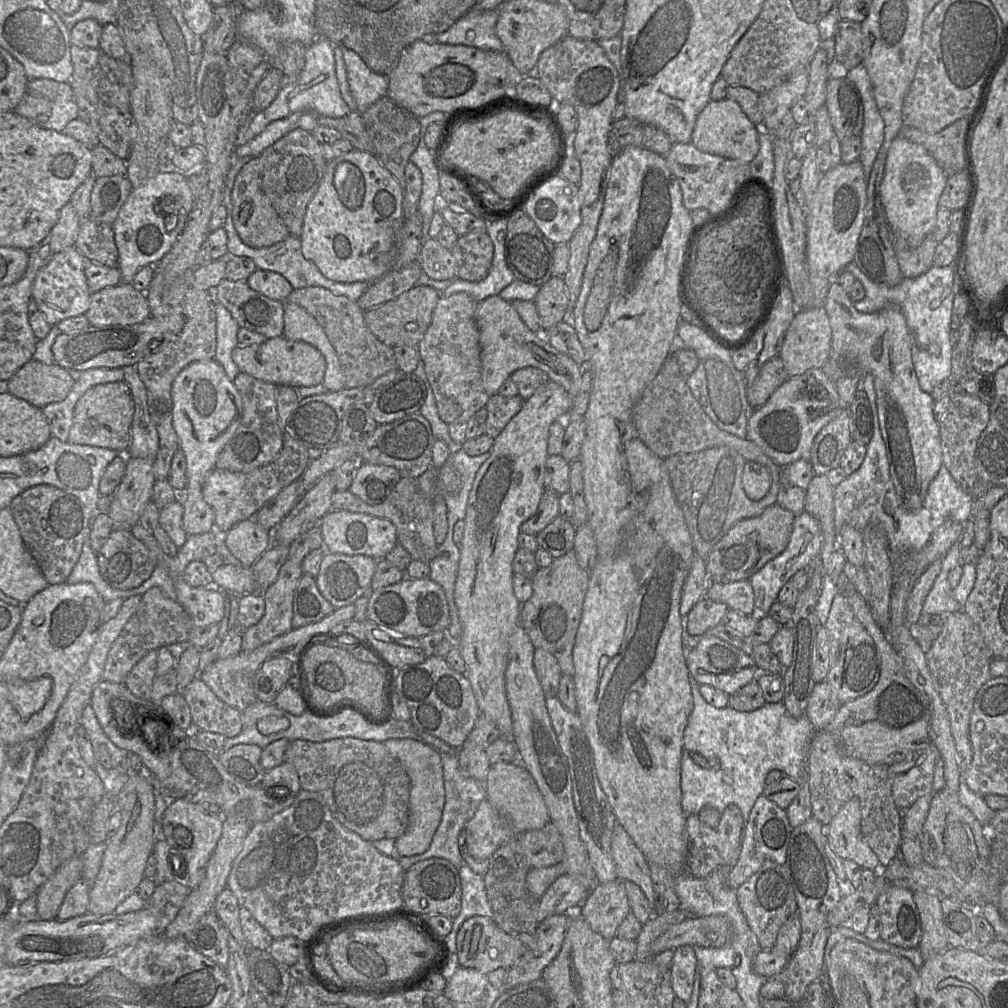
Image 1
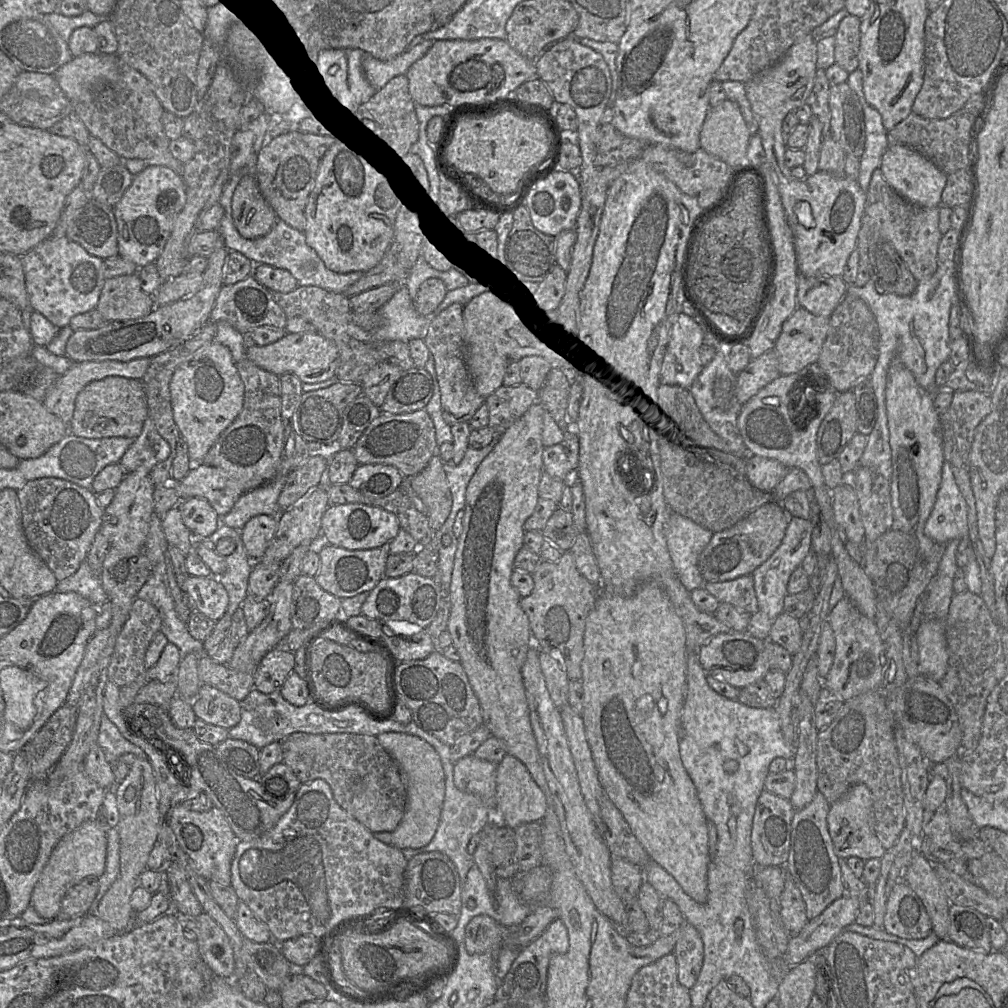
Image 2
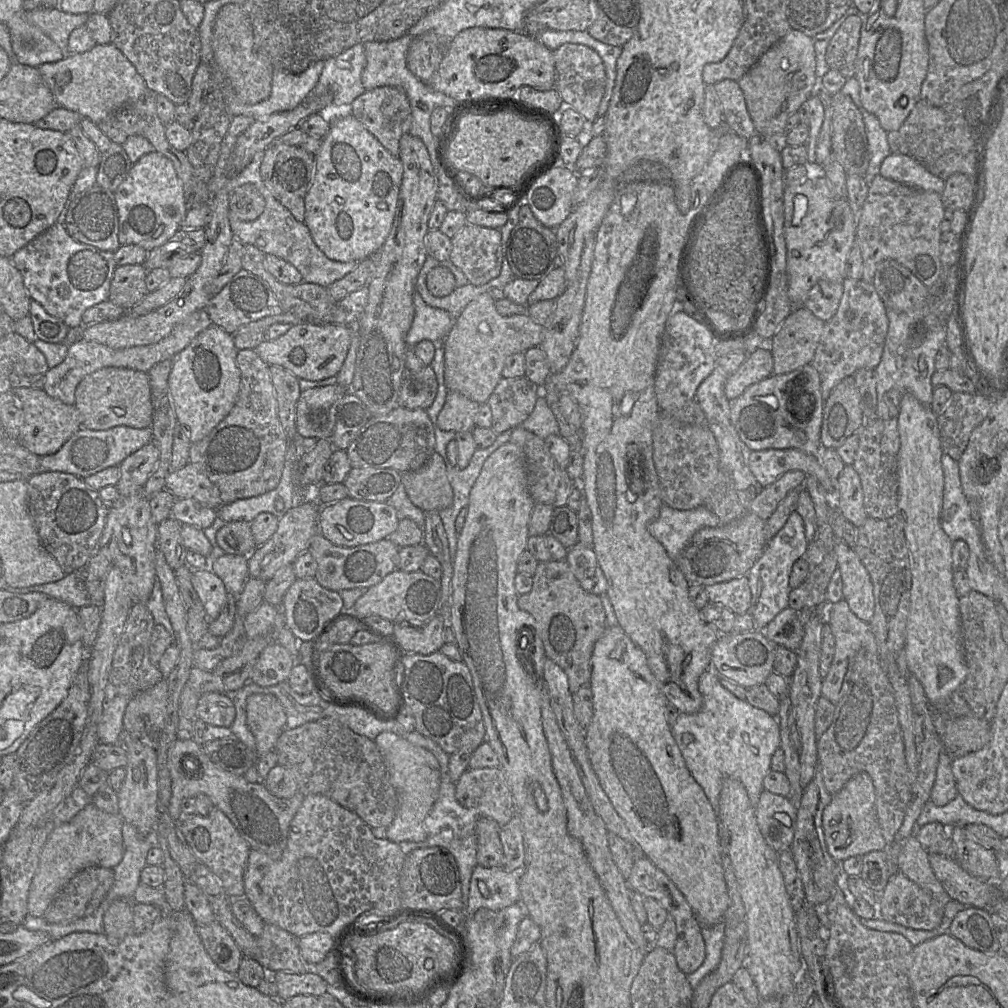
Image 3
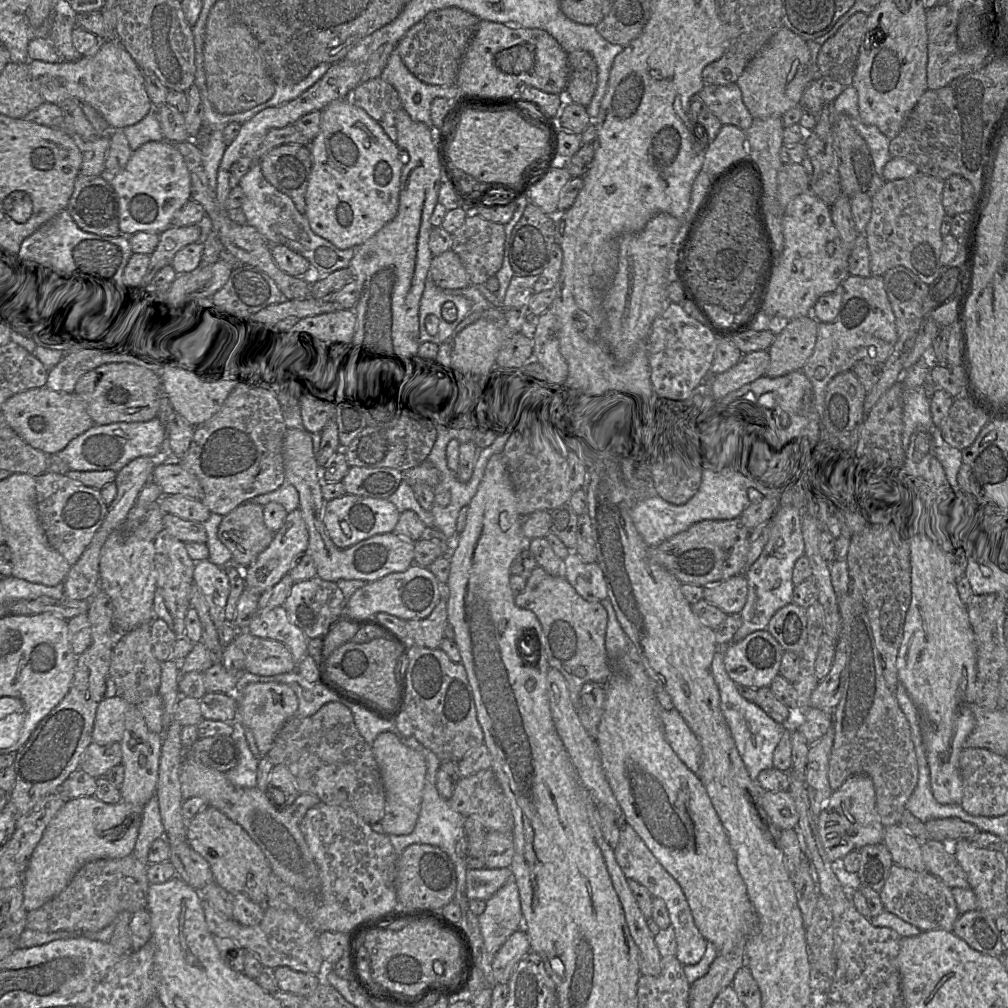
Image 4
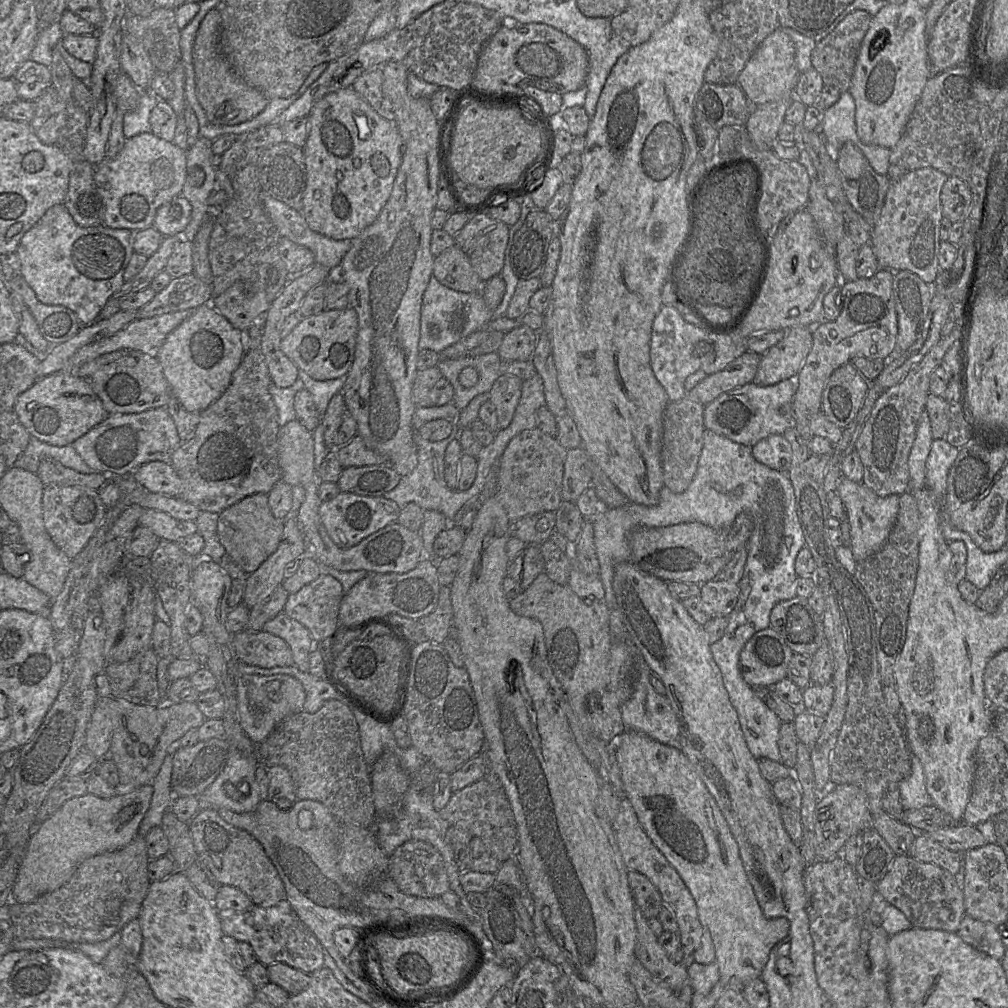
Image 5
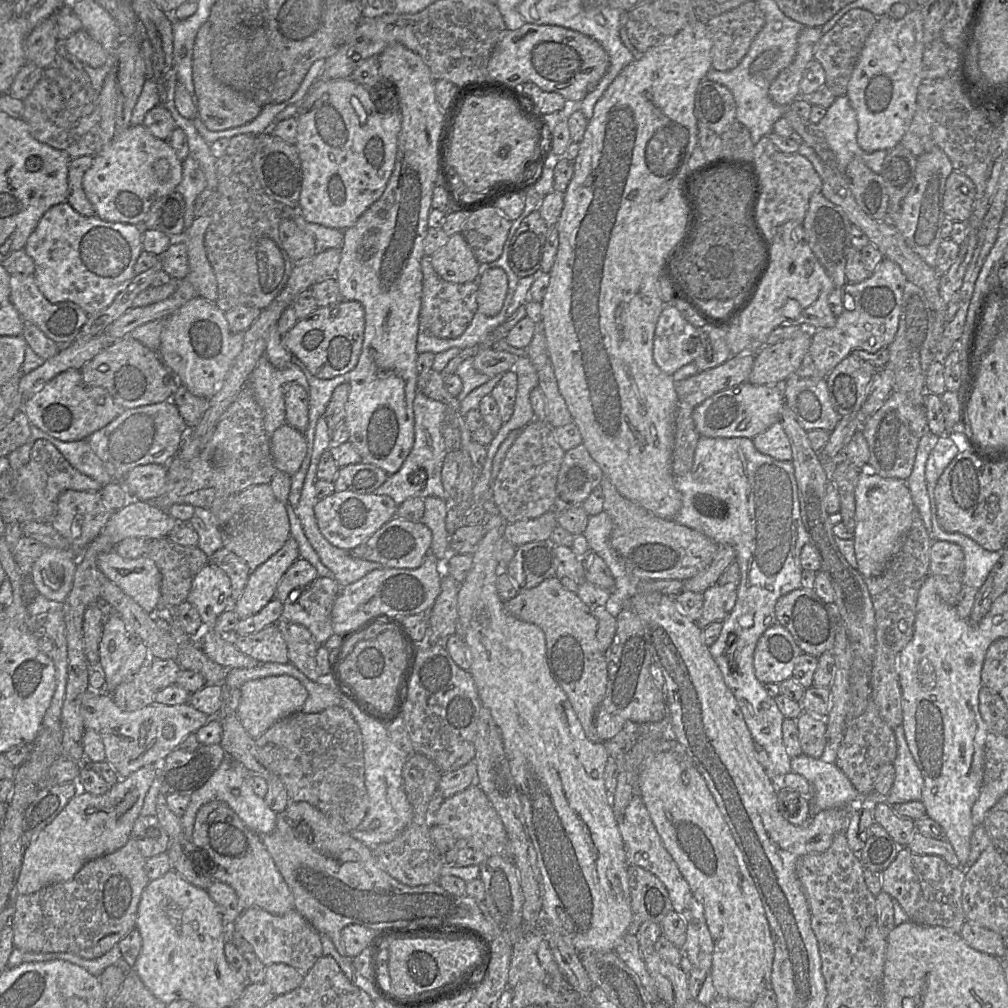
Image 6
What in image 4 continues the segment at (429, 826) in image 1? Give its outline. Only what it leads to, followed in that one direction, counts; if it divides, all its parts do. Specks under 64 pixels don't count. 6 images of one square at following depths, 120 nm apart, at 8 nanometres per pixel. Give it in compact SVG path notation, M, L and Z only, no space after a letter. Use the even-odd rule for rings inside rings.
M391 732L377 736L372 751L380 769L385 788L385 815L380 821L386 835L409 835L415 829L422 803L426 761L422 754L405 746Z

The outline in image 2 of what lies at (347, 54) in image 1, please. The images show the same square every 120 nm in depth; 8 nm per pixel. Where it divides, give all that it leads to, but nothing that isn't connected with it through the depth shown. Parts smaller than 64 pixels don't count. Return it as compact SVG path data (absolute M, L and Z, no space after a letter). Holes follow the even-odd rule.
M425 40L389 61L381 61L364 53L361 65L366 79L377 91L380 90L392 78L406 74L411 65L428 52L434 41Z

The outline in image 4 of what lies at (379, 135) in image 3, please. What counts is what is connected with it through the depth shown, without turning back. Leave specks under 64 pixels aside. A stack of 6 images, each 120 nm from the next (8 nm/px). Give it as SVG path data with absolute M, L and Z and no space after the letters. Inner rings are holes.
M376 77L361 82L346 100L362 108L396 142L396 114L402 108L397 90L388 82Z

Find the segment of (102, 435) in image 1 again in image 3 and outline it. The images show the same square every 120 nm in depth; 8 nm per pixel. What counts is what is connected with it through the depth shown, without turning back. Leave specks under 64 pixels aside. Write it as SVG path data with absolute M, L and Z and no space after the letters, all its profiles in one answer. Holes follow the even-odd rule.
M119 367L101 368L80 381L74 398L82 428L108 430L116 426L137 429L151 426L153 406L149 378L145 372Z

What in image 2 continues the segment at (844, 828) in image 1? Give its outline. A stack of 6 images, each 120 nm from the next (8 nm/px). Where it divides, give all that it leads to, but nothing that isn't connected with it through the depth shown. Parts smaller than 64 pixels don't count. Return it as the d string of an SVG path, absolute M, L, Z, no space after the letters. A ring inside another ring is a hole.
M853 785L842 798L831 804L827 824L834 852L839 859L858 857L866 861L884 856L886 850L875 834L872 796L866 785Z

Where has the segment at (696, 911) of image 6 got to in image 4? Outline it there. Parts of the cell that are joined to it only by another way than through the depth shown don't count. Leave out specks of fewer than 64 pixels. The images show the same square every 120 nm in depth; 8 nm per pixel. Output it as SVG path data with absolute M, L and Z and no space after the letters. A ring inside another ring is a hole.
M622 821L620 823L619 842L613 850L616 860L626 878L633 879L642 884L653 897L664 901L677 941L675 957L682 965L697 964L706 952L707 940L702 936L695 924L686 896L679 883L665 870L632 826L626 822Z

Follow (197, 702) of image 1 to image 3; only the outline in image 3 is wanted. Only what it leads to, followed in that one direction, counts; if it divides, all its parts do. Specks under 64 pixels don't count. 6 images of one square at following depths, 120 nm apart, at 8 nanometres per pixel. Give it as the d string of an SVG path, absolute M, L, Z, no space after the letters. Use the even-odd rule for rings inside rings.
M218 692L200 695L197 718L209 725L230 728L236 718L236 709L231 695Z

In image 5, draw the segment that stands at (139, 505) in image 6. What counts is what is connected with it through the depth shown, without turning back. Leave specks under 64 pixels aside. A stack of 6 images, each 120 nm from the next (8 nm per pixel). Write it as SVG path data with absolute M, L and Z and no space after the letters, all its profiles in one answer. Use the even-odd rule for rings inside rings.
M151 508L144 509L138 524L149 528L160 540L173 542L197 533L197 526L194 521L178 520L165 512Z

